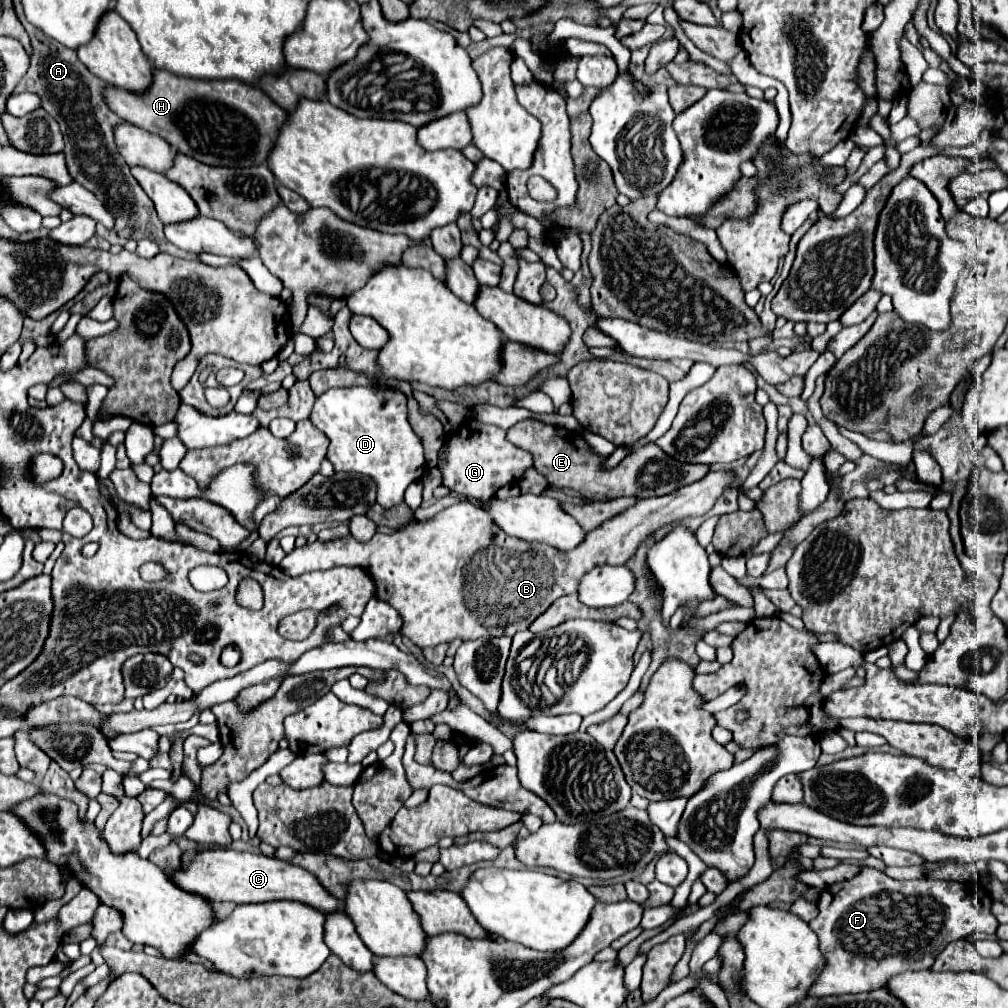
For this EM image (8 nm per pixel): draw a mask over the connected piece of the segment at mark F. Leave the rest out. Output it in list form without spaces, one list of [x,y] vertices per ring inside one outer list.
[[[866,867],[856,877],[844,883],[828,887],[818,899],[818,917],[808,925],[820,939],[820,951],[826,961],[826,967],[820,971],[808,995],[826,997],[826,995],[844,995],[844,993],[864,993],[884,987],[888,977],[918,971],[932,967],[936,955],[956,939],[964,939],[972,933],[994,933],[998,927],[996,917],[990,913],[990,891],[980,889],[976,883],[958,883],[958,881],[896,881],[886,877],[880,869]]]

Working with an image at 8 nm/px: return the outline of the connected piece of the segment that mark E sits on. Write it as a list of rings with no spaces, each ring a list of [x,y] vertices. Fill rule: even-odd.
[[[540,421],[516,423],[514,427],[508,429],[506,439],[512,445],[532,453],[536,471],[542,473],[552,487],[576,489],[582,495],[586,495],[588,501],[608,501],[614,497],[636,497],[636,499],[660,497],[660,495],[668,495],[688,483],[702,479],[710,471],[710,467],[704,467],[704,465],[676,463],[674,459],[668,459],[668,455],[664,455],[664,451],[658,451],[658,447],[654,443],[650,443],[650,445],[634,451],[632,455],[624,457],[620,461],[620,465],[616,469],[612,469],[610,473],[602,473],[600,469],[602,469],[604,457],[594,455],[588,449],[582,435],[578,439],[578,433],[574,433],[574,431],[568,431],[564,427],[546,425]]]

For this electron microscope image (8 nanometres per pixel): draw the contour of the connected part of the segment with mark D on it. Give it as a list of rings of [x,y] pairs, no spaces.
[[[346,387],[346,389],[332,389],[324,395],[316,397],[310,421],[328,435],[328,459],[332,461],[336,471],[346,473],[360,473],[370,477],[376,483],[378,497],[376,501],[382,507],[394,507],[404,501],[404,491],[410,483],[420,481],[424,469],[424,447],[418,437],[412,433],[408,425],[408,409],[406,397],[396,389],[374,389],[374,387]]]

